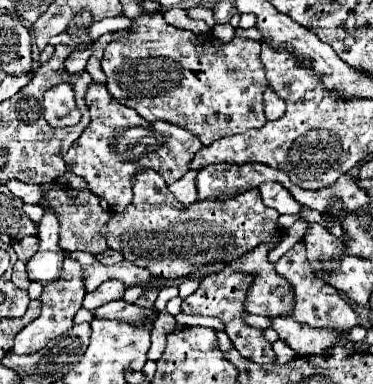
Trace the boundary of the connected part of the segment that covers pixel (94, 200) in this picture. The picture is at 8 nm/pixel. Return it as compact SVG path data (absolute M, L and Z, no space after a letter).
M52 183L44 189L44 197L38 203L40 207L50 209L60 223L60 249L64 251L86 251L98 255L108 249L106 245L106 223L112 217L112 211L100 207L100 199L88 189L72 189L66 185Z

